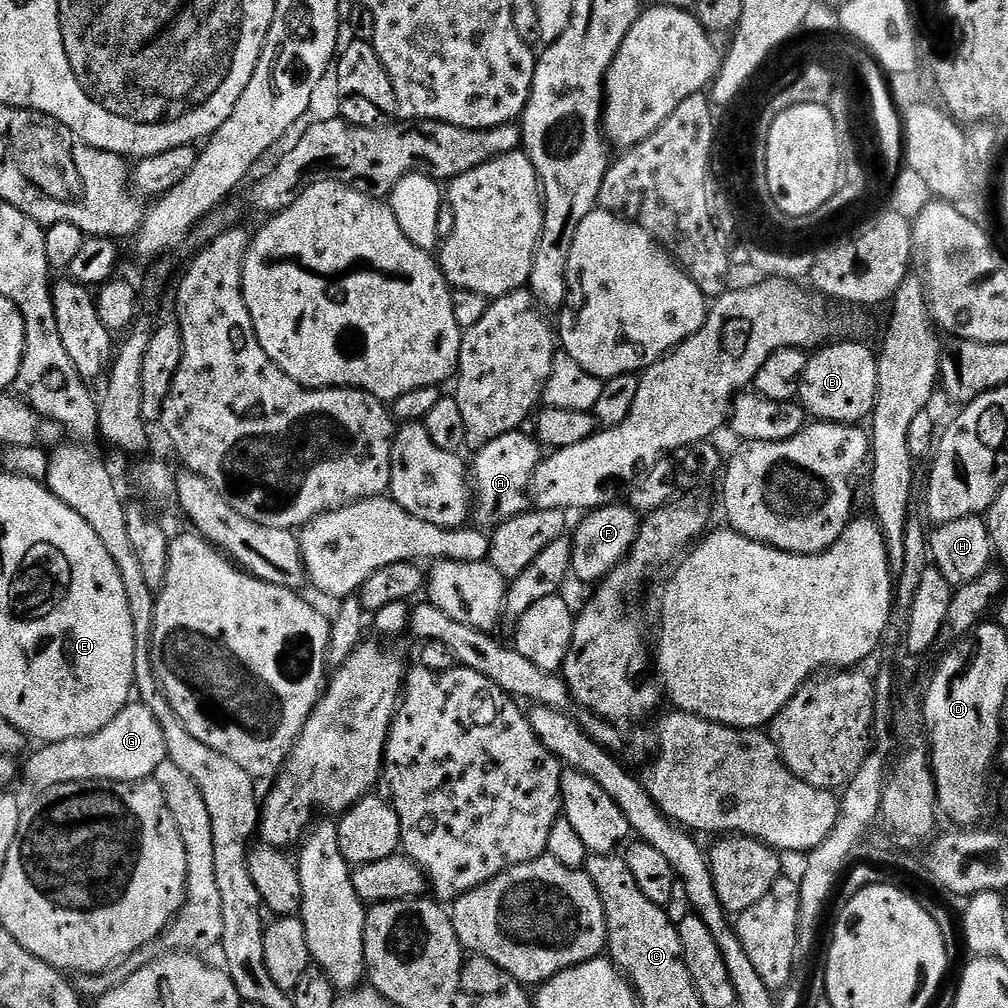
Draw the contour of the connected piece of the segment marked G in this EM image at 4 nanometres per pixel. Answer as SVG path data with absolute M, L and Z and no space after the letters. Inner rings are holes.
M130 702L102 730L82 738L66 738L53 744L44 742L25 764L22 764L22 780L35 790L47 790L54 786L62 786L66 782L94 782L109 780L110 782L134 782L155 777L158 766L167 760L166 740L162 738L162 726L158 726L158 718L150 714L146 705Z

